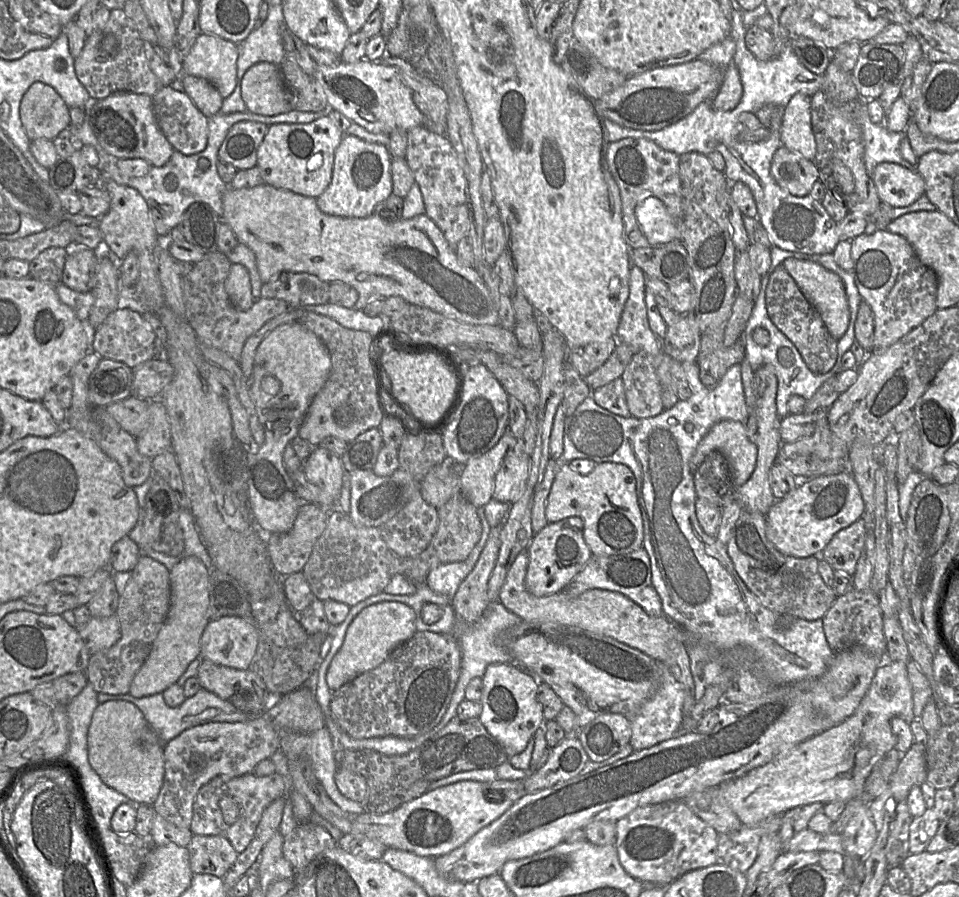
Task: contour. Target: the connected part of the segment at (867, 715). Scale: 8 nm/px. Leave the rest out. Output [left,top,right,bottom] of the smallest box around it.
[719,660,914,826]

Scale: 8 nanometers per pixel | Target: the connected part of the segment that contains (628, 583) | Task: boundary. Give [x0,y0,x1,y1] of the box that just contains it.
[561,547,663,617]

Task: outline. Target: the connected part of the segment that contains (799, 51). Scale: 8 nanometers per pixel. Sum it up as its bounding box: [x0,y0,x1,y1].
[791,37,831,75]

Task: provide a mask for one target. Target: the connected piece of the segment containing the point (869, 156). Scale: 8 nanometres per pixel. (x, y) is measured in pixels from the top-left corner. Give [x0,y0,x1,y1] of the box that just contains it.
[854,99,916,176]

